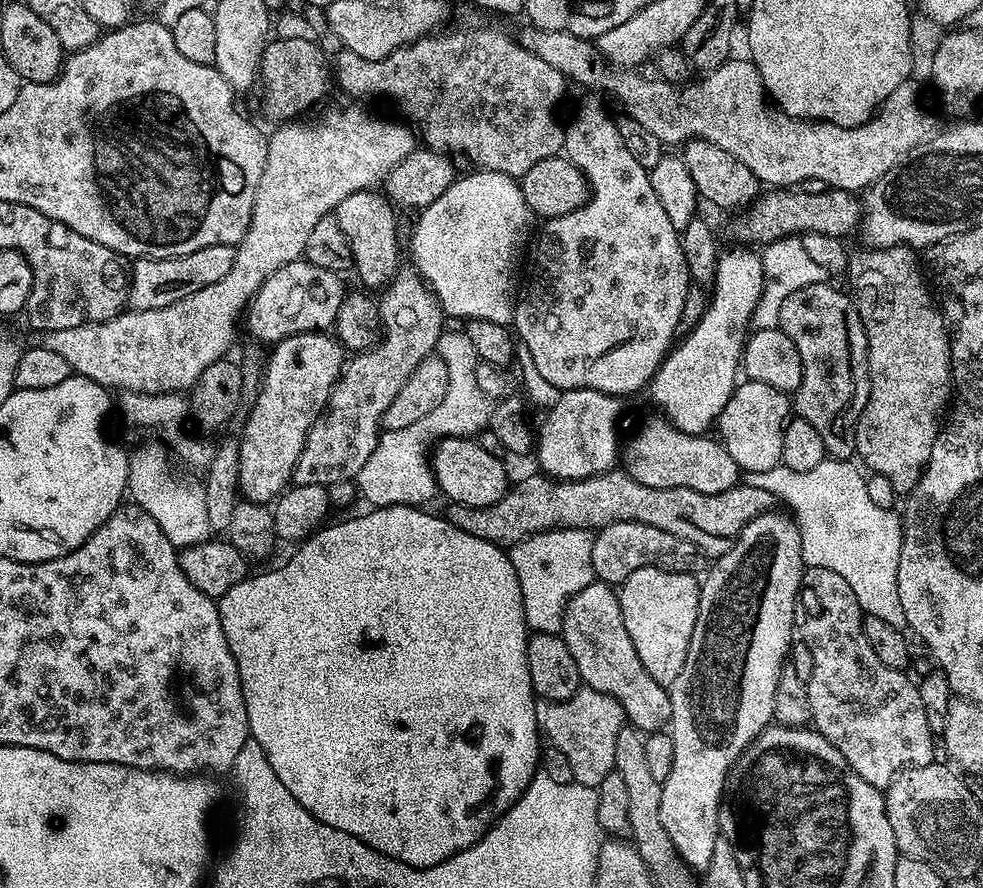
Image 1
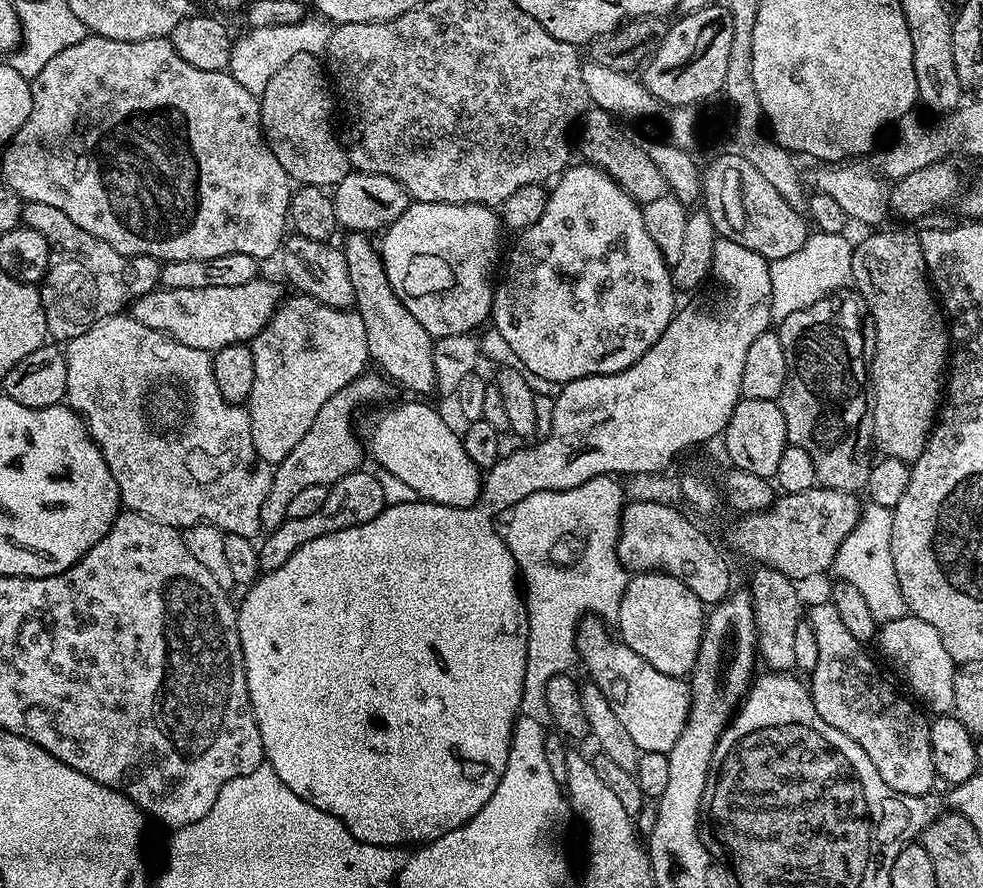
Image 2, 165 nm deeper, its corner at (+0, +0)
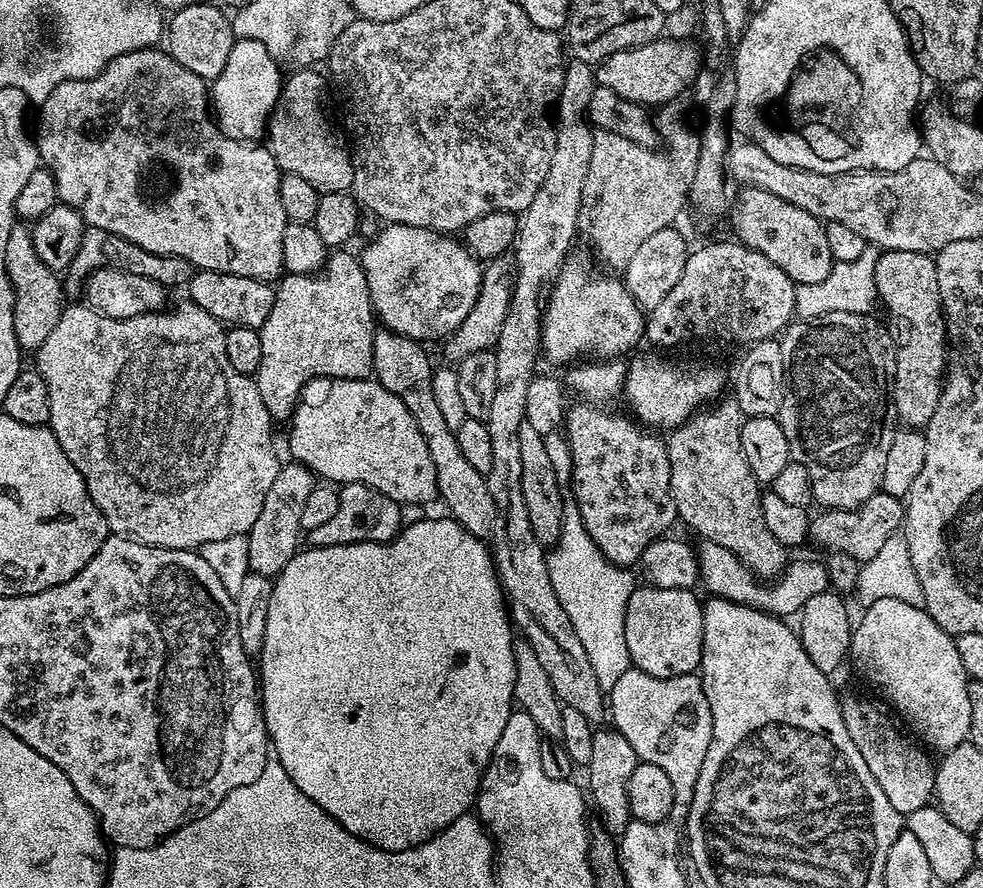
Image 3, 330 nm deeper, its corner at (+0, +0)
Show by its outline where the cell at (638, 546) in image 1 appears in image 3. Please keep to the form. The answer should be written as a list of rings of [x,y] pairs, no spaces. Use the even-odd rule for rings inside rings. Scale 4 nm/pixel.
[[[700,540],[695,545],[695,550],[696,561],[700,567],[699,583],[702,588],[704,584],[709,597],[717,596],[735,604],[757,608],[763,612],[769,612],[771,616],[795,617],[800,608],[806,606],[807,600],[814,598],[814,594],[822,594],[829,591],[830,588],[828,571],[824,569],[824,565],[819,559],[793,559],[784,565],[784,571],[779,576],[768,583],[752,573],[745,564],[738,562],[738,558],[734,558],[734,554],[730,554],[730,550],[726,550],[726,546],[718,546],[718,542]]]

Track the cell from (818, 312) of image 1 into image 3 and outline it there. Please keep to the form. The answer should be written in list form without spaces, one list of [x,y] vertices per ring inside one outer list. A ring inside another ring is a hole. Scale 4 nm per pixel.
[[[827,312],[813,320],[797,319],[788,325],[779,337],[784,363],[784,397],[778,417],[782,426],[782,434],[786,434],[789,457],[795,463],[806,466],[812,483],[813,501],[821,509],[861,508],[875,492],[881,491],[882,473],[886,462],[886,453],[890,451],[890,442],[894,431],[894,416],[890,411],[890,393],[892,391],[892,372],[896,369],[896,341],[892,333],[883,323],[879,324],[872,314],[854,314],[853,312]]]

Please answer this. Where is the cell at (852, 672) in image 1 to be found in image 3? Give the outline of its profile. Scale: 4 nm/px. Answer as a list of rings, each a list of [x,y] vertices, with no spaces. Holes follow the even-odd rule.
[[[845,695],[840,701],[840,709],[846,722],[846,730],[850,730],[854,746],[858,746],[858,754],[862,754],[866,766],[870,766],[874,782],[882,786],[882,794],[890,798],[890,806],[905,814],[929,807],[936,791],[936,770],[933,761],[928,761],[929,753],[903,727],[900,729],[872,700]]]

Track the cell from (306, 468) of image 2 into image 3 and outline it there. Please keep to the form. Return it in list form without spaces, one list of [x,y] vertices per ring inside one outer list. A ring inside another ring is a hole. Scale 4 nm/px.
[[[288,462],[280,467],[278,478],[274,478],[270,491],[266,494],[266,502],[262,502],[262,514],[258,514],[258,522],[254,522],[252,529],[246,533],[248,566],[251,571],[275,578],[280,575],[286,562],[290,562],[290,558],[296,555],[296,543],[302,540],[298,531],[302,509],[306,506],[306,498],[310,498],[310,490],[314,490],[317,483],[316,473],[309,472],[303,464]]]

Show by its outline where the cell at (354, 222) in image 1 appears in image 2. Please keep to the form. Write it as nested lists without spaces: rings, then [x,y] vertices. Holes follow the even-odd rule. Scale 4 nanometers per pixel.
[[[353,232],[343,238],[345,240],[344,244],[342,243],[342,251],[346,258],[346,274],[350,274],[350,286],[354,286],[354,298],[356,299],[354,310],[362,318],[362,326],[366,326],[366,346],[371,363],[377,364],[375,367],[393,385],[401,384],[406,391],[412,392],[408,394],[428,391],[431,393],[436,387],[434,350],[432,349],[434,337],[426,330],[426,326],[422,326],[422,322],[418,322],[418,318],[414,318],[414,314],[410,314],[410,310],[406,310],[406,306],[402,306],[398,294],[394,294],[394,286],[390,286],[390,278],[386,278],[384,263],[377,245],[373,241],[371,244],[368,241],[371,239],[362,232]]]

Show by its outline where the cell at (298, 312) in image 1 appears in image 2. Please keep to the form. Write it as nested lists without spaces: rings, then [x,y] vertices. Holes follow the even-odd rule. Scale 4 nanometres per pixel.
[[[257,278],[242,286],[206,286],[206,290],[174,290],[159,287],[131,301],[130,315],[150,330],[165,332],[182,346],[215,354],[226,346],[248,344],[270,322],[282,303],[280,288],[268,280]]]

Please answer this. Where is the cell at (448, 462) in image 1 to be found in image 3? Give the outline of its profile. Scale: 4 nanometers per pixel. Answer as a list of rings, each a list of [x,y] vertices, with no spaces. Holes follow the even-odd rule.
[[[321,378],[319,380],[312,380],[301,390],[300,400],[296,403],[296,409],[292,412],[292,418],[287,428],[288,448],[292,451],[291,459],[295,463],[303,464],[309,472],[315,472],[321,481],[331,482],[336,486],[365,484],[382,494],[386,494],[386,498],[390,498],[398,505],[423,504],[428,506],[431,505],[430,502],[432,499],[434,501],[437,499],[438,493],[436,490],[434,462],[430,462],[430,454],[426,450],[426,440],[422,438],[422,432],[418,430],[418,422],[414,418],[414,414],[410,414],[410,410],[406,410],[406,406],[402,406],[400,399],[394,394],[390,394],[390,390],[386,390],[381,384],[376,383],[375,379],[338,380],[335,378]]]

